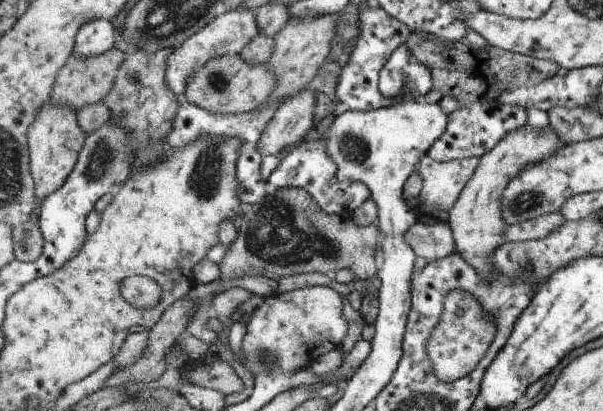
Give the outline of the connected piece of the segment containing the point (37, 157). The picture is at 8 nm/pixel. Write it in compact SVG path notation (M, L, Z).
M52 102L31 128L31 169L37 182L40 200L48 199L58 192L76 170L77 160L83 150L86 134L80 128L77 112L69 107L57 107Z

